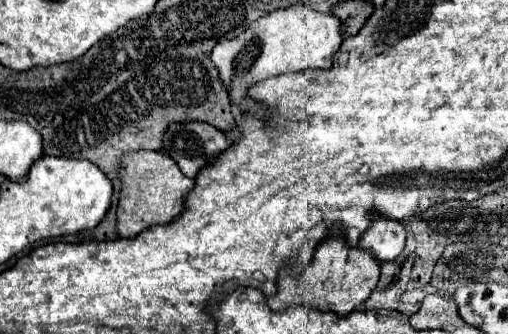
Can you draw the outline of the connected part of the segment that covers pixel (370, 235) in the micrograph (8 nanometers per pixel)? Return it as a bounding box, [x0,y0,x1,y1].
[360,213,406,261]

